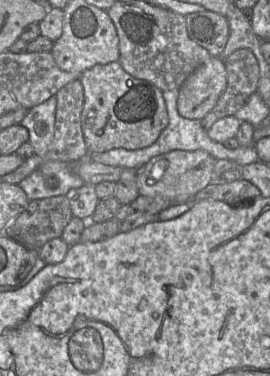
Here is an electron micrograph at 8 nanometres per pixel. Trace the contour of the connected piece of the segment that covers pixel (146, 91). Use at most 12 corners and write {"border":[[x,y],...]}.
{"border":[[118,61],[79,76],[89,153],[153,144],[163,91]]}

